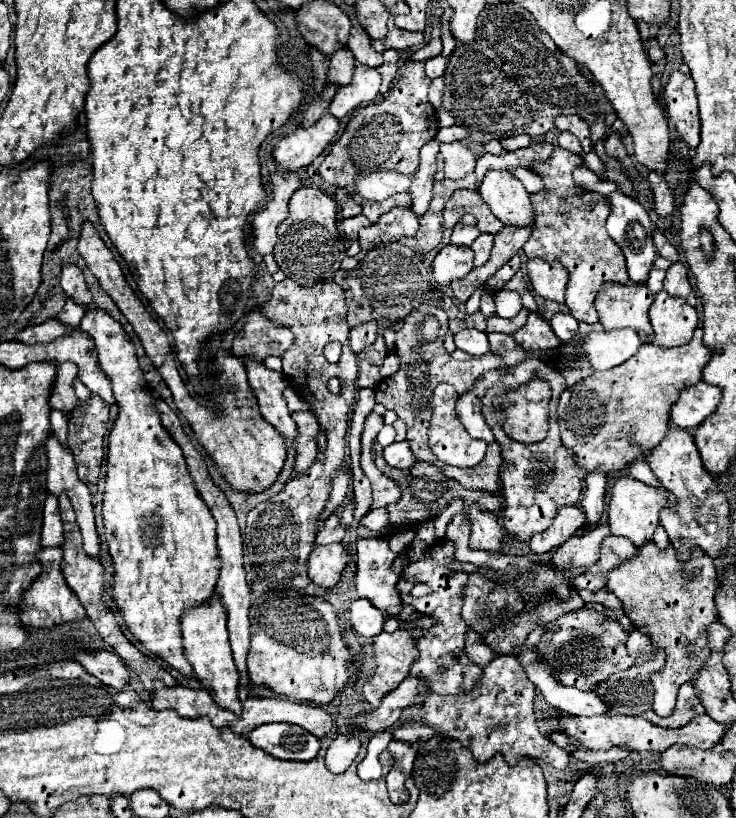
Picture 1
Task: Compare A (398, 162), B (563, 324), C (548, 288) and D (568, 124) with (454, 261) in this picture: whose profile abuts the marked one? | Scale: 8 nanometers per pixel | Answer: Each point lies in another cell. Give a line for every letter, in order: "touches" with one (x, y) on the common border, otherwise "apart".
A: apart
B: apart
C: apart
D: apart

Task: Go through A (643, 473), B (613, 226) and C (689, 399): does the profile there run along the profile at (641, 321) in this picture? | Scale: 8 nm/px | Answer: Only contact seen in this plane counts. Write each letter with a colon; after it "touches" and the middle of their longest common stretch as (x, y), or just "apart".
A: apart
B: touches (636, 285)
C: apart

